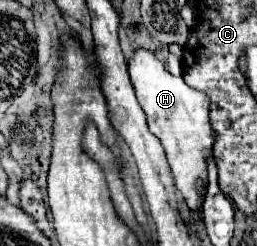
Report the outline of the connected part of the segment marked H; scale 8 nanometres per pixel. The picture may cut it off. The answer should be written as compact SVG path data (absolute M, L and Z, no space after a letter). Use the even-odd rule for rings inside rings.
M137 49L135 57L129 61L129 75L135 87L139 105L147 117L149 131L161 141L165 147L175 185L183 195L185 203L191 211L201 215L203 197L201 189L207 189L207 161L213 155L215 131L209 123L209 97L201 91L189 87L183 79L173 77L165 65L155 57L155 53Z

